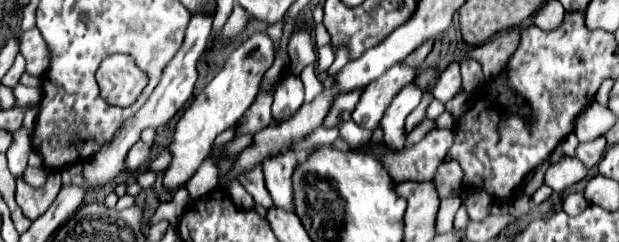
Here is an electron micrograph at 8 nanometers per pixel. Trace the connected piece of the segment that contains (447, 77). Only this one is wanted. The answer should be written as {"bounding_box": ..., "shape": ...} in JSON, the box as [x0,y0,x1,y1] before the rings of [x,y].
{"bounding_box":[433,62,461,102],"shape":[[[453,62],[441,72],[441,76],[433,88],[433,94],[437,100],[449,102],[459,90],[461,90],[461,72],[459,72],[459,64]]]}

